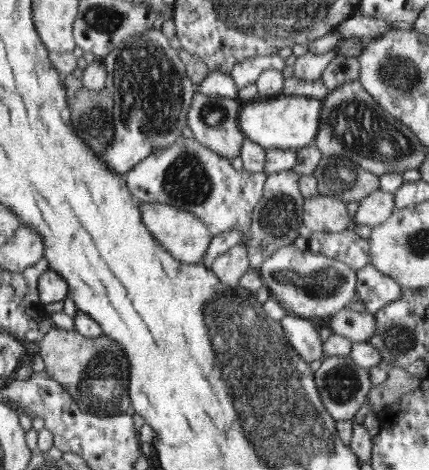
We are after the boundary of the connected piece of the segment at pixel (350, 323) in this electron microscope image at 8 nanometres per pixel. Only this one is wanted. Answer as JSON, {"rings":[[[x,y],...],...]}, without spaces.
{"rings":[[[345,306],[324,322],[332,334],[343,335],[354,342],[367,342],[377,331],[377,317],[371,312],[353,311]]]}

